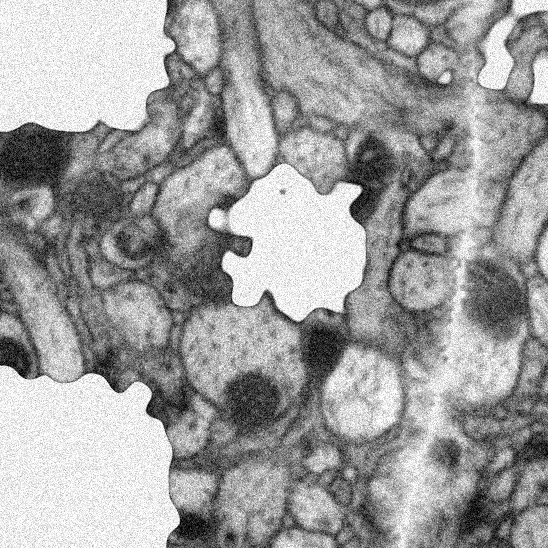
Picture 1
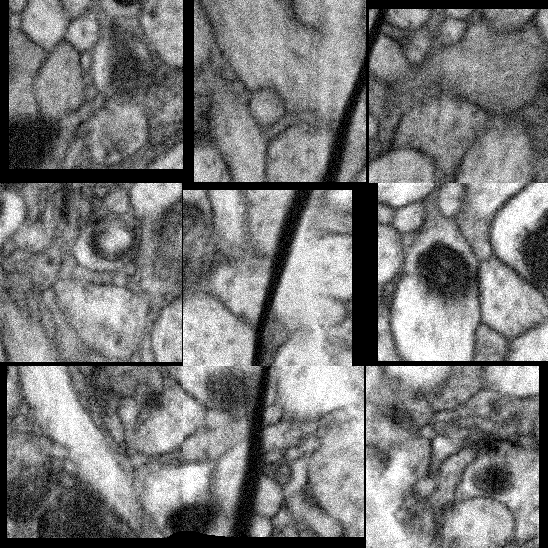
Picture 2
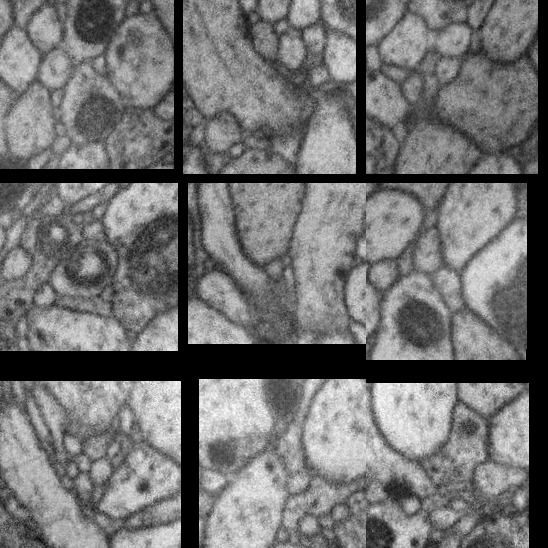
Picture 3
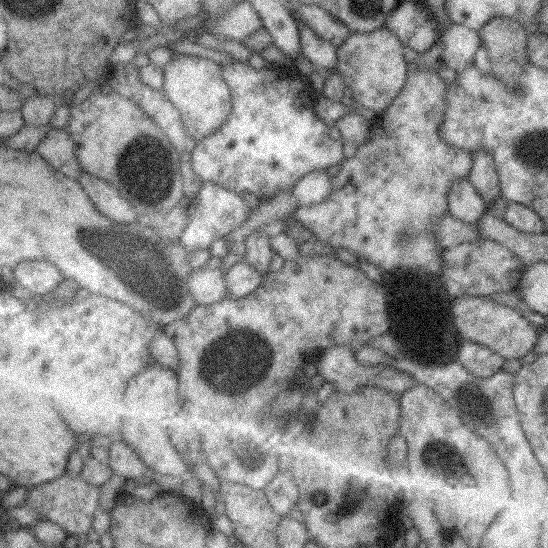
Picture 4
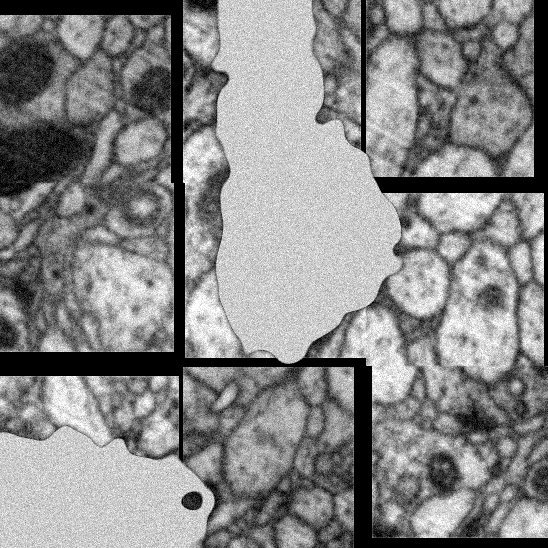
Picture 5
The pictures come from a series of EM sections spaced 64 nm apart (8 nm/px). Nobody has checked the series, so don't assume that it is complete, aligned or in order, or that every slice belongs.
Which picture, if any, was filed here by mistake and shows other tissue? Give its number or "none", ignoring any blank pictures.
4

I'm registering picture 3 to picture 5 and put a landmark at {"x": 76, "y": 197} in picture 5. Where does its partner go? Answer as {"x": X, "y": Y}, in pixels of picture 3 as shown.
{"x": 25, "y": 259}

